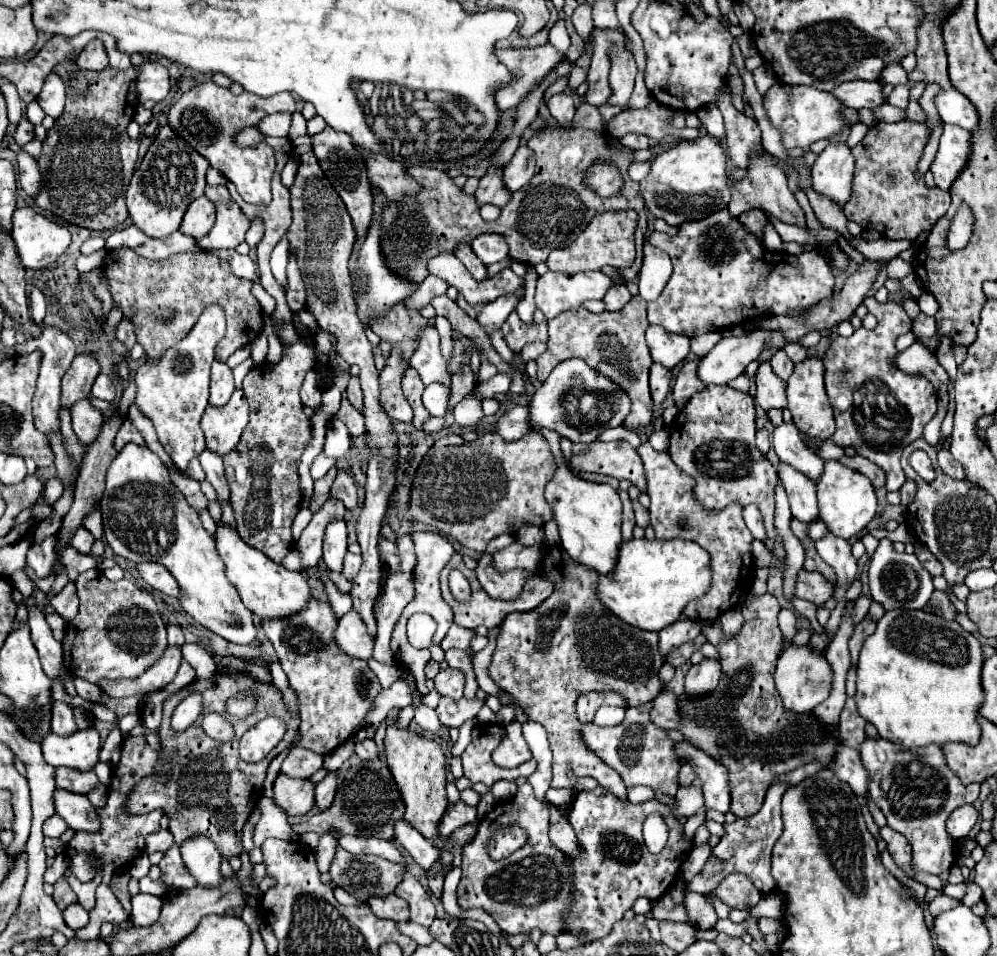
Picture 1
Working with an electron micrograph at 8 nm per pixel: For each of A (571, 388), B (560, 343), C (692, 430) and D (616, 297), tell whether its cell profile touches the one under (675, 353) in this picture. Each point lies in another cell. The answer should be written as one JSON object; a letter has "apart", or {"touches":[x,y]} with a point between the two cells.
{"A":"apart","B":{"touches":[647,344]},"C":"apart","D":"apart"}

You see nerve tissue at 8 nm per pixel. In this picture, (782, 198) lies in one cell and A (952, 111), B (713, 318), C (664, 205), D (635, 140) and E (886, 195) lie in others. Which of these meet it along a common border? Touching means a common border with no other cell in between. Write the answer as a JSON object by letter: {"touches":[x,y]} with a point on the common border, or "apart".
{"A":"apart","B":{"touches":[729,215]},"C":{"touches":[730,193]},"D":"apart","E":"apart"}

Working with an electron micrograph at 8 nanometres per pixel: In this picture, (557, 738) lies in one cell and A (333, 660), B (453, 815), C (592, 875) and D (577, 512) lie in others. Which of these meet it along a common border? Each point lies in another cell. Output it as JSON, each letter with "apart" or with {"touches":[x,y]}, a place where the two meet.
{"A":"apart","B":"apart","C":{"touches":[611,792]},"D":{"touches":[577,561]}}

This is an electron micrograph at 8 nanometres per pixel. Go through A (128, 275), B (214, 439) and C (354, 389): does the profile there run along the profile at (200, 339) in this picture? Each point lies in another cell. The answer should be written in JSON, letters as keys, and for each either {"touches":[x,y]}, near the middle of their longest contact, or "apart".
{"A":{"touches":[193,327]},"B":{"touches":[202,428]},"C":"apart"}

